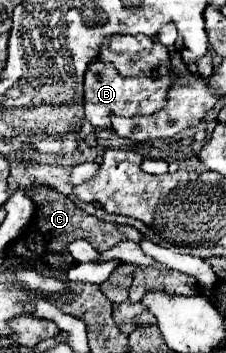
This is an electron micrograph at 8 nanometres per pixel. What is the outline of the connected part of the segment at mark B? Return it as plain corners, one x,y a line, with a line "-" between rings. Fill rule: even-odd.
91,61
85,73
85,121
93,125
93,129
111,129
109,115
135,117
135,115
153,115
165,107
167,91
171,89
171,77
119,77
119,71
105,61

